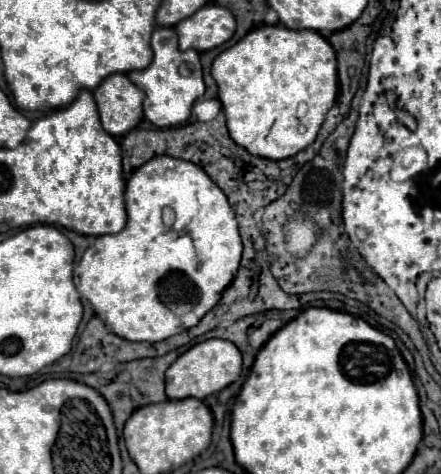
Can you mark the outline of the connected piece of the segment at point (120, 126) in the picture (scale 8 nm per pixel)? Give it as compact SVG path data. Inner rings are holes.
M114 73L106 77L92 91L92 95L98 103L102 127L114 137L134 129L142 119L144 93L128 79L126 73Z

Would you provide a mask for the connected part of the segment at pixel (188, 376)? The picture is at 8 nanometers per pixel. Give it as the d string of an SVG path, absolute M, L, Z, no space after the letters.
M206 339L196 343L186 353L182 353L166 371L166 395L168 399L198 397L206 399L212 393L222 391L226 385L234 383L242 371L242 353L232 341L226 339Z

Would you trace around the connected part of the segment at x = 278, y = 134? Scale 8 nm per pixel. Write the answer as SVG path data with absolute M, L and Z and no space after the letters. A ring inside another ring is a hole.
M260 25L236 45L222 51L212 63L212 77L218 83L218 99L226 111L230 137L248 153L264 159L286 159L314 143L326 113L338 97L337 60L332 45L318 31L294 31L284 25Z

